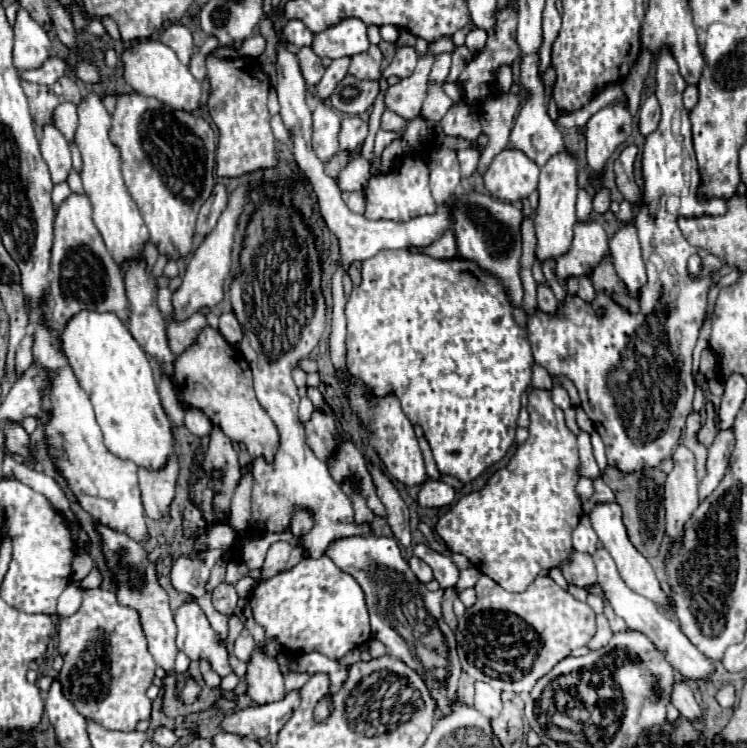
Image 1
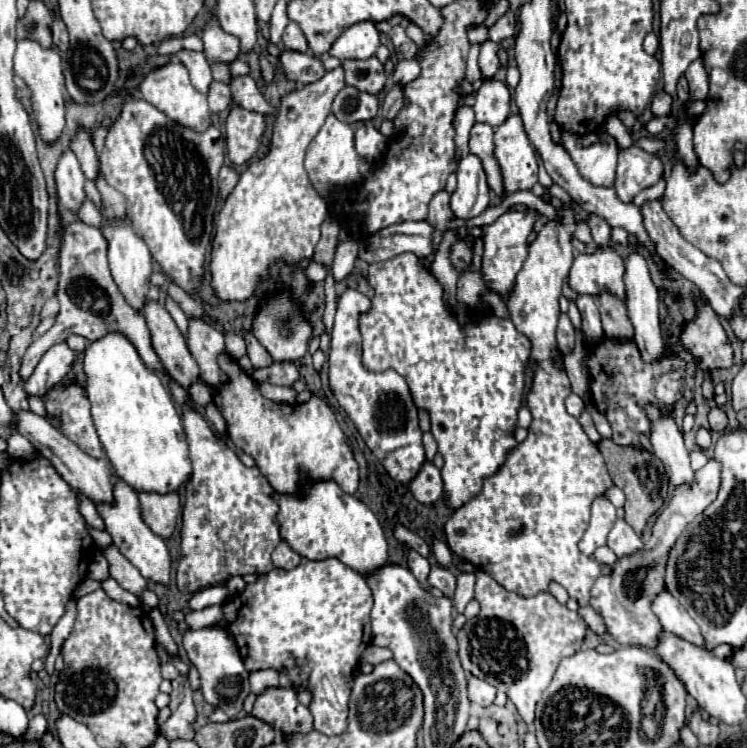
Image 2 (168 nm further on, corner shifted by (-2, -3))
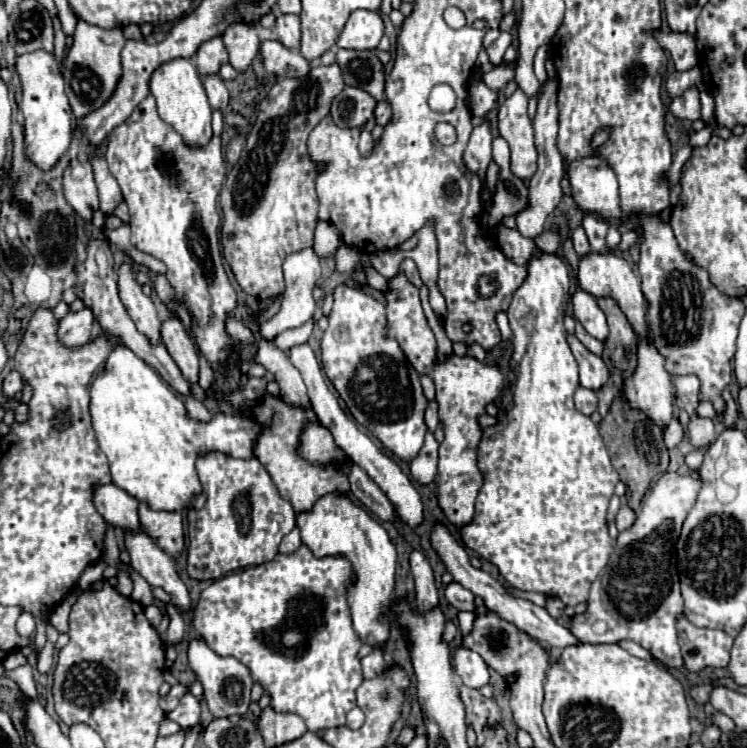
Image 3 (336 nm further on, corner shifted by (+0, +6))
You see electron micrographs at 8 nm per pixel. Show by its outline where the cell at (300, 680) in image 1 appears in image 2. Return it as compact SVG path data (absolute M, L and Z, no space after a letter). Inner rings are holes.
M272 669L250 673L250 687L254 695L262 695L268 687L276 687L276 685L278 685L278 673Z

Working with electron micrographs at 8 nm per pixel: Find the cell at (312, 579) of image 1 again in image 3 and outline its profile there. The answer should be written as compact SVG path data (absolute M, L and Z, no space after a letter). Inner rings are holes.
M300 546L298 552L290 554L290 556L282 556L278 554L274 560L260 564L260 566L250 566L246 570L234 572L230 576L224 576L220 580L216 580L214 584L210 584L202 594L200 600L194 608L194 628L202 634L204 642L214 648L214 652L222 654L222 656L234 656L236 660L240 660L242 664L246 664L252 672L252 678L256 682L260 682L264 686L264 690L270 694L270 704L276 712L296 712L298 716L304 718L306 728L310 732L318 732L322 728L334 728L334 726L342 726L346 722L346 714L356 706L356 690L362 684L364 676L362 676L362 668L360 668L360 658L358 658L358 650L362 646L358 634L352 628L352 618L350 618L350 608L348 608L348 588L350 584L356 580L354 568L350 564L350 560L346 556L324 556L324 558L316 558L306 546Z

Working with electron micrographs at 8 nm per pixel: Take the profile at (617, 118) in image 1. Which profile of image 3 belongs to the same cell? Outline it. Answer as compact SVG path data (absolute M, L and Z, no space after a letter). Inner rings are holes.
M586 156L568 166L572 198L584 212L602 212L606 218L622 216L618 180L612 166L600 156Z

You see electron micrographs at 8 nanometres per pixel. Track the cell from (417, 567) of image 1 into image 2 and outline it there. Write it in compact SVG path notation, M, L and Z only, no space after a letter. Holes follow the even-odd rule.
M434 565L432 571L430 571L428 581L430 581L432 587L438 587L448 599L454 597L454 591L456 591L456 577L454 577L448 569Z

